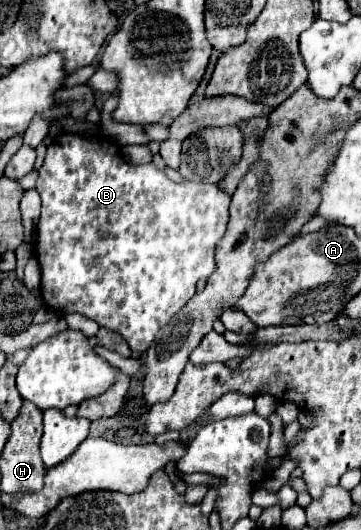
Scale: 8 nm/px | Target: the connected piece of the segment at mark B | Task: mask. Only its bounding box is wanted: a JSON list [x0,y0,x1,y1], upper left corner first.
[35,133,231,351]

